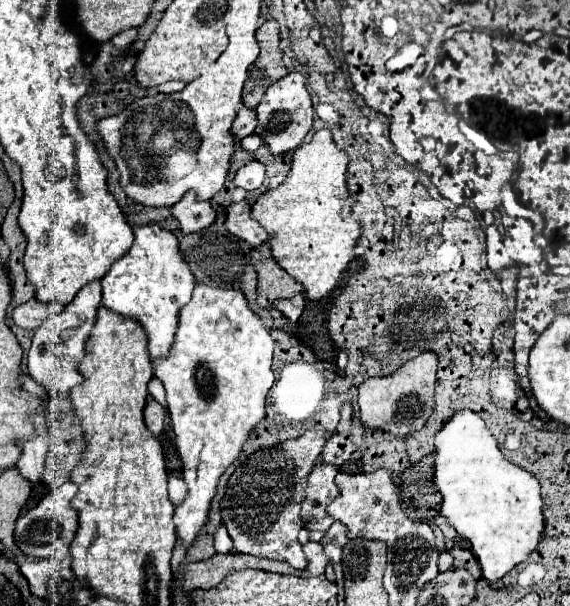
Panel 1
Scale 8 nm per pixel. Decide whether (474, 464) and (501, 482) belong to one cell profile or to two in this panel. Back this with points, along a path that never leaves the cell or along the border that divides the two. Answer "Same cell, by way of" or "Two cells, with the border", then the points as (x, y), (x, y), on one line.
Same cell, by way of (488, 474)

